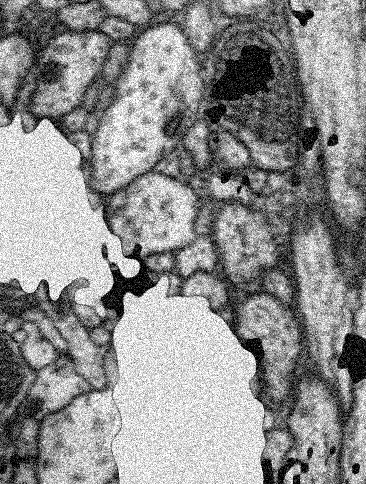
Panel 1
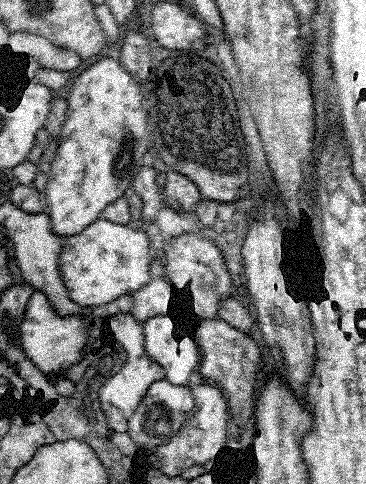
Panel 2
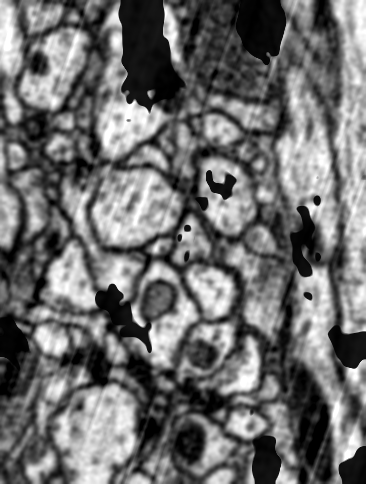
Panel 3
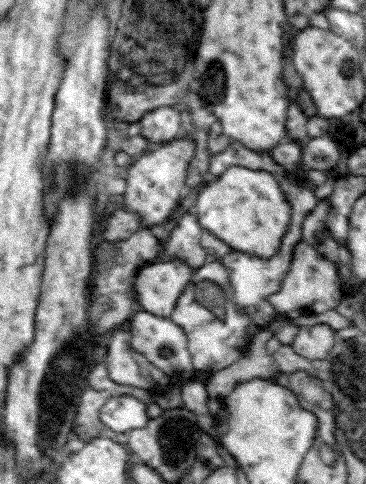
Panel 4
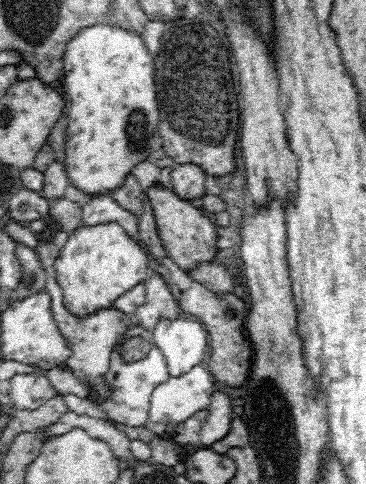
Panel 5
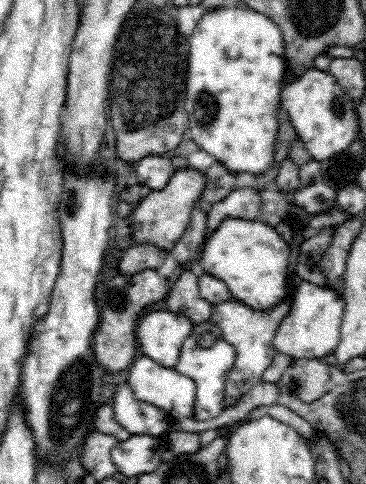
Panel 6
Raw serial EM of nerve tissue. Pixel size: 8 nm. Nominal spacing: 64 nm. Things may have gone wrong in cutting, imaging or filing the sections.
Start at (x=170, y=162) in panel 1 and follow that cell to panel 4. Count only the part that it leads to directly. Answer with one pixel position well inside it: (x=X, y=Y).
(x=235, y=155)

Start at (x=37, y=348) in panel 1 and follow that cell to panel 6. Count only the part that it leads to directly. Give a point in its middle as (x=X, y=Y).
(x=306, y=379)

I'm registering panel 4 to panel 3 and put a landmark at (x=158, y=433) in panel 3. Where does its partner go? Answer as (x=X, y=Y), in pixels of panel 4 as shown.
(x=208, y=430)

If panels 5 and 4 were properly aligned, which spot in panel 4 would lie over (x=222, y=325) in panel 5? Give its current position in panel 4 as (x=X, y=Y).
(x=120, y=267)

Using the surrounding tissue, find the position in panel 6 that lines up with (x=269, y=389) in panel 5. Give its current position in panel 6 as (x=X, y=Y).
(x=74, y=378)

